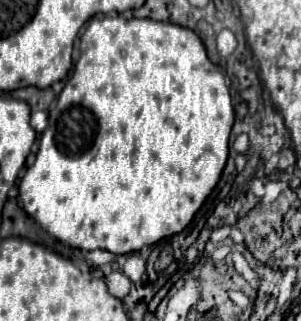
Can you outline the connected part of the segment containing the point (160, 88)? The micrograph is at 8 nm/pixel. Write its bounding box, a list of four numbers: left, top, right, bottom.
[18,16,234,256]

